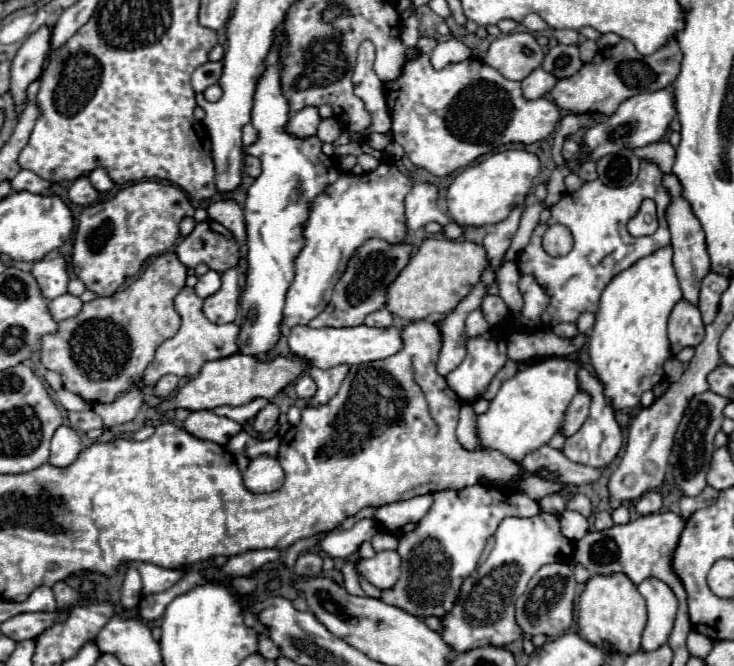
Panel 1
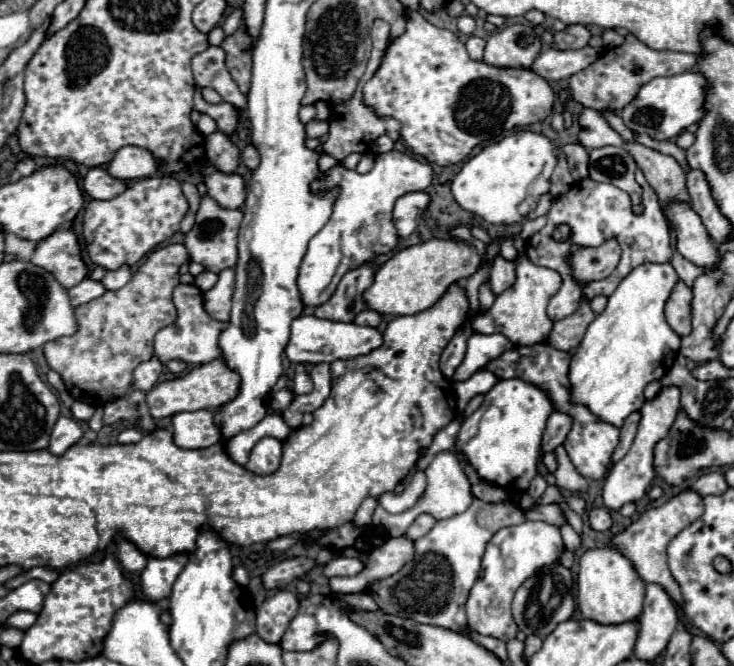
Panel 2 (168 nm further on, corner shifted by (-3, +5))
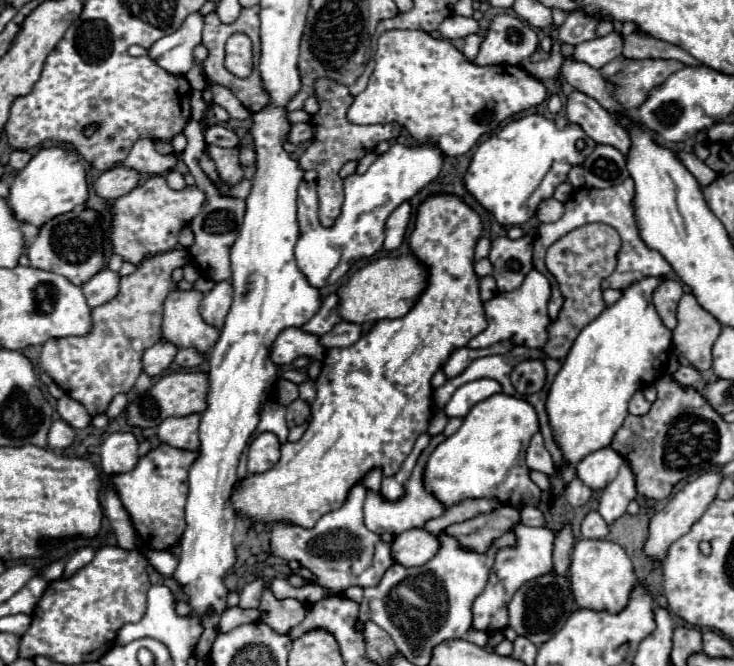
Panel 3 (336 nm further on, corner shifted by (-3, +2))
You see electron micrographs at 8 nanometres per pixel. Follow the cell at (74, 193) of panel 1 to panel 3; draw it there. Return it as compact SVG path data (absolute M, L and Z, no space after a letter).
M117 165L117 167L101 173L101 177L93 183L93 189L103 199L117 199L117 197L123 197L129 191L133 191L133 187L137 187L137 183L139 183L137 171Z

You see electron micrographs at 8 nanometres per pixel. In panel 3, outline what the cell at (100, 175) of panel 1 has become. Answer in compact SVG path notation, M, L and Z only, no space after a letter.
M139 139L121 165L127 169L135 169L141 175L163 175L167 171L173 171L177 161L177 153L161 155L155 151L155 143L151 139Z

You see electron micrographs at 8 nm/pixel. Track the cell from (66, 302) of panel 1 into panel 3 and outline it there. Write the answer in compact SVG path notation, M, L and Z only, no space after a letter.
M107 267L101 269L95 277L91 277L81 289L83 289L83 295L87 299L87 305L89 307L97 307L97 305L103 305L107 301L111 301L117 291L119 291L119 273L113 273L109 271Z

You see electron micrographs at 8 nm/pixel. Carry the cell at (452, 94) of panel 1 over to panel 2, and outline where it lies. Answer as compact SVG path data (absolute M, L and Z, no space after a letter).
M409 12L407 14L407 28L401 36L393 38L385 50L385 56L381 60L381 66L377 68L377 72L373 74L373 78L363 86L363 104L373 108L375 116L379 118L395 118L401 122L401 138L409 144L409 148L415 152L415 154L421 154L425 160L429 162L435 162L439 166L449 166L449 164L459 164L461 160L465 160L471 150L477 146L477 144L483 144L483 142L493 142L495 136L501 136L503 132L515 128L515 126L529 126L533 122L539 122L543 120L545 116L551 114L551 108L553 108L553 100L555 100L555 94L549 86L549 82L543 78L543 76L537 76L533 70L527 70L527 68L493 68L485 62L477 62L477 60L471 60L465 46L461 44L461 40L457 38L457 34L449 32L449 30L443 30L443 28L437 28L433 24L429 24L419 12Z

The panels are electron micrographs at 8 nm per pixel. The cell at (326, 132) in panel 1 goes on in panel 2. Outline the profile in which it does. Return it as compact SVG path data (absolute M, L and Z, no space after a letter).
M311 120L309 124L305 124L307 138L321 138L327 134L327 130L329 130L329 124L321 122L321 120Z

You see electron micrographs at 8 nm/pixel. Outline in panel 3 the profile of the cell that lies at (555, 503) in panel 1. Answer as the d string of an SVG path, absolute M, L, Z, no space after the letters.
M541 433L533 435L533 439L531 439L531 445L527 449L527 467L531 471L541 471L547 477L553 477L557 471L553 459L551 459L551 453L545 449Z

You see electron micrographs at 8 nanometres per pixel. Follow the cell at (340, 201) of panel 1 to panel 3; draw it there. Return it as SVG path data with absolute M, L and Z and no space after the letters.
M401 143L391 145L387 153L377 157L377 161L367 169L365 175L355 173L343 181L345 201L331 229L319 223L317 183L303 181L299 185L299 199L297 199L297 219L301 225L301 237L295 247L295 259L297 259L297 267L301 269L301 273L307 277L309 285L315 289L333 285L349 271L349 267L355 261L373 257L377 251L381 251L387 217L403 201L409 201L425 185L437 179L441 171L441 163L443 163L443 155L433 145L417 145L417 147L405 147Z

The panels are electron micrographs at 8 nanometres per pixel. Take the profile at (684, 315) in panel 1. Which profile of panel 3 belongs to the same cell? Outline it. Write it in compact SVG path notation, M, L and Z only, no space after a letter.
M665 279L653 293L653 303L657 307L657 313L665 327L675 329L677 327L677 305L683 295L683 287L679 281Z

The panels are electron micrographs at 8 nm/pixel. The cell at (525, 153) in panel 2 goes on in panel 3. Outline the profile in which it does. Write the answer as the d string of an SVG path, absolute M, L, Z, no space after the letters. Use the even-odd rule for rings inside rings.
M527 115L511 121L507 127L501 129L501 133L489 137L479 145L463 177L463 185L473 195L473 199L501 225L525 225L535 209L535 199L531 199L531 195L543 183L545 175L549 175L549 171L555 167L583 165L583 161L591 155L593 149L595 143L581 131L581 127L567 125L565 129L557 129L553 121L541 115ZM579 139L585 141L585 149L581 151L577 151Z

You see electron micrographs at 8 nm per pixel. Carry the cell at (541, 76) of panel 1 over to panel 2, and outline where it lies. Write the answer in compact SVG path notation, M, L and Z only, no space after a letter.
M585 46L585 48L569 50L569 52L551 48L551 50L539 54L539 58L533 62L531 70L537 72L539 76L543 76L545 80L559 82L559 80L565 80L565 78L585 70L599 56L601 56L601 48L593 48L593 46Z

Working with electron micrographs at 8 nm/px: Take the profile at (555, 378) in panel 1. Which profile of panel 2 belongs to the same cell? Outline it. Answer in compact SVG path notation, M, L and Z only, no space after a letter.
M519 378L511 380L499 380L487 394L483 404L461 424L461 430L455 440L455 454L463 454L467 464L475 470L475 474L491 484L497 484L501 488L513 488L519 484L521 490L529 486L533 476L537 474L537 460L541 454L541 436L545 430L545 422L551 416L553 406L549 396L539 390L537 386L523 382Z

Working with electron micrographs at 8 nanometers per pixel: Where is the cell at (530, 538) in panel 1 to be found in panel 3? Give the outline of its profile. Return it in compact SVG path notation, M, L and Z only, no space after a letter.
M517 525L515 535L517 535L517 543L513 547L503 547L497 551L495 563L489 571L487 587L473 603L473 629L477 631L503 631L509 625L507 623L507 603L513 597L513 593L529 579L545 575L553 569L555 533L551 529Z

